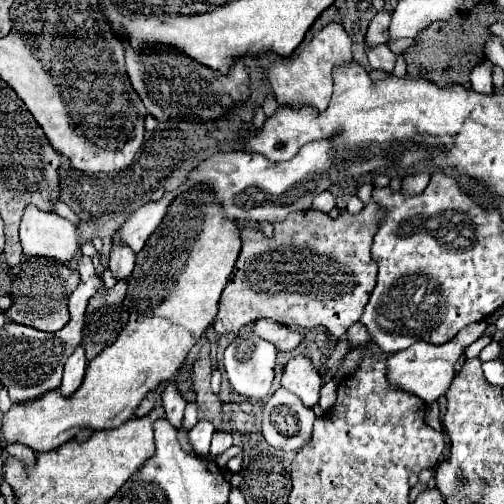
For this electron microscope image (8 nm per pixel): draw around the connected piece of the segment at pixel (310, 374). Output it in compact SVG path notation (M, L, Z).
M296 356L288 362L282 374L282 386L296 394L304 406L314 408L320 398L320 388L322 388L322 378L318 370L312 366L312 362L304 356Z

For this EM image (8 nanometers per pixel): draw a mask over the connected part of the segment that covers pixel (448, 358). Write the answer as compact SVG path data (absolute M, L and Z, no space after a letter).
M474 322L474 324L468 324L462 332L458 332L458 336L454 340L450 340L442 346L418 342L418 344L412 344L410 348L402 350L402 352L392 354L388 358L388 380L392 382L392 386L406 390L410 394L416 394L418 398L422 398L428 404L438 400L440 396L446 394L450 380L454 378L454 364L466 352L466 348L484 334L486 326L488 326L486 322Z

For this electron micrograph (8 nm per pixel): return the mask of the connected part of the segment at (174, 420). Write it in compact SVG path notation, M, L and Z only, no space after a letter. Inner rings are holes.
M170 384L170 386L164 390L164 394L162 394L162 406L164 406L164 412L166 412L168 422L170 422L174 428L180 428L186 402L184 402L184 398L180 396L180 392L176 390L174 384Z

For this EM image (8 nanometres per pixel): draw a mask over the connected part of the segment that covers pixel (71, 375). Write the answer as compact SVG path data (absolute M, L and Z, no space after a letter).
M78 346L74 350L74 354L68 358L66 366L64 366L64 376L62 376L62 386L60 386L60 394L62 396L70 398L80 388L80 384L84 380L86 366L88 366L88 360L86 360L84 348Z

